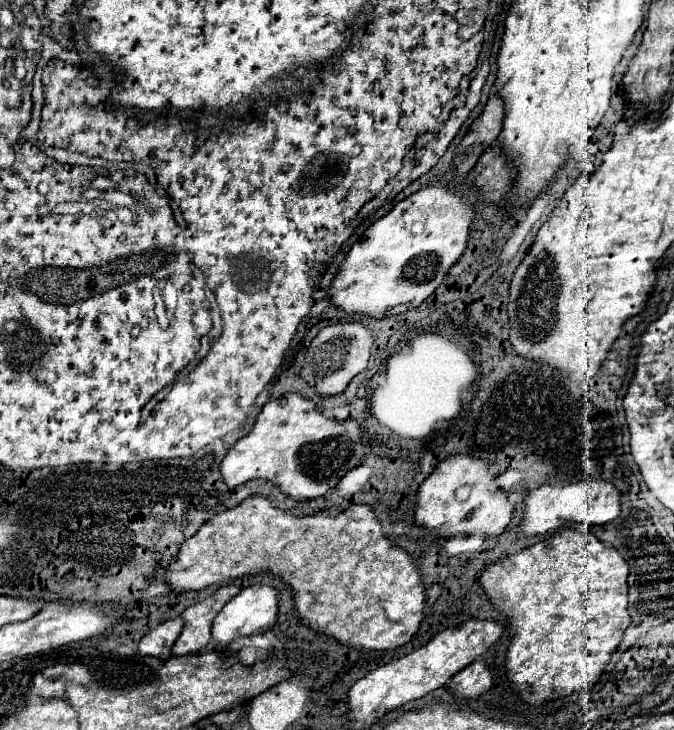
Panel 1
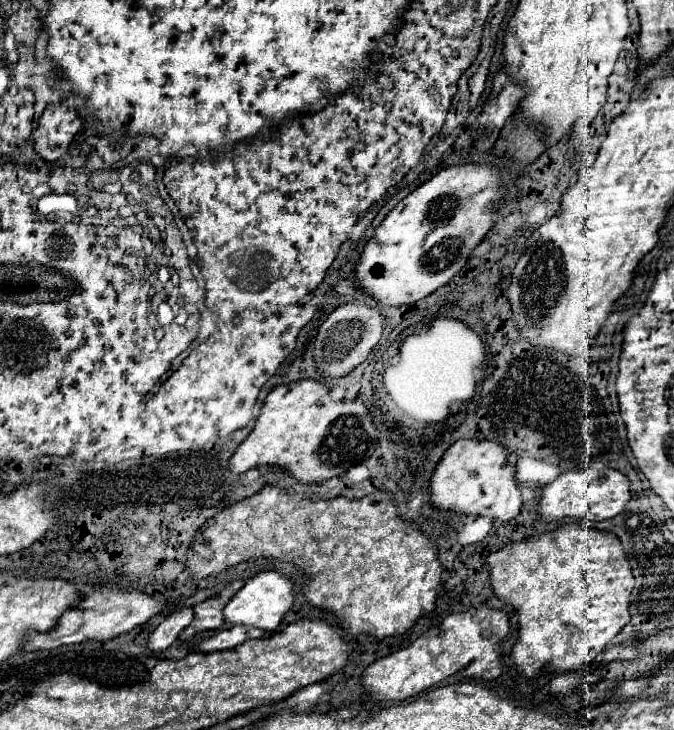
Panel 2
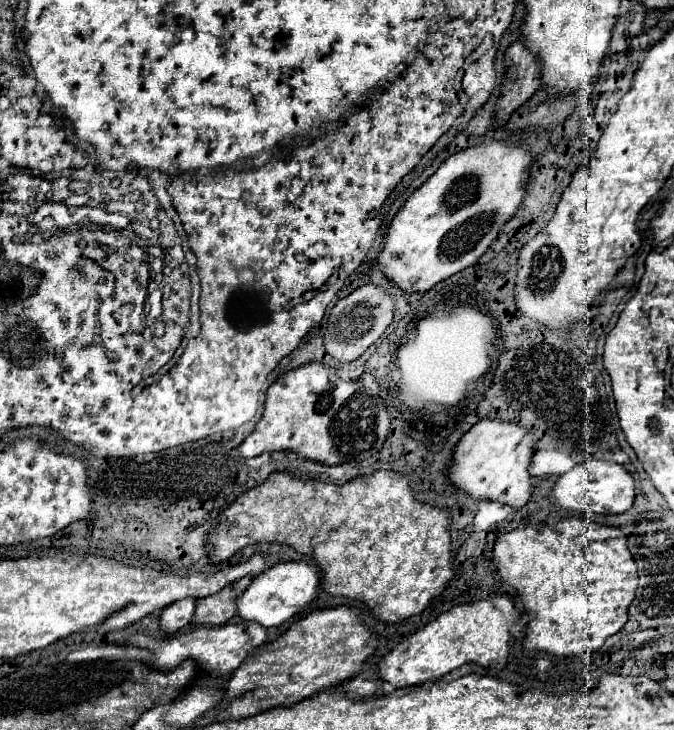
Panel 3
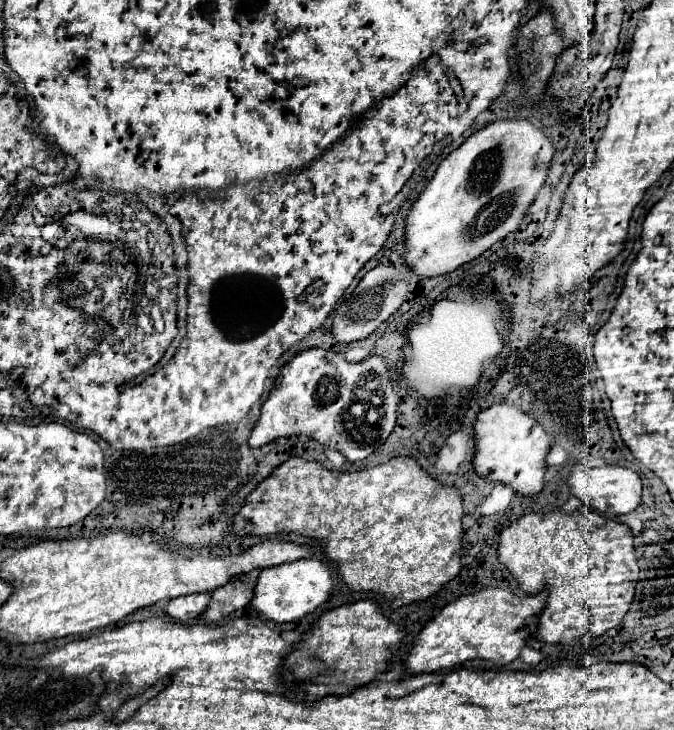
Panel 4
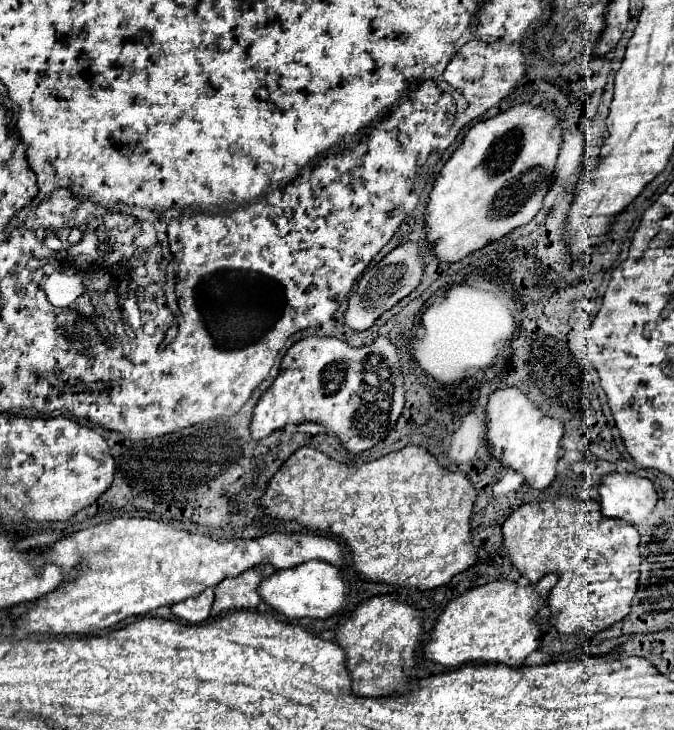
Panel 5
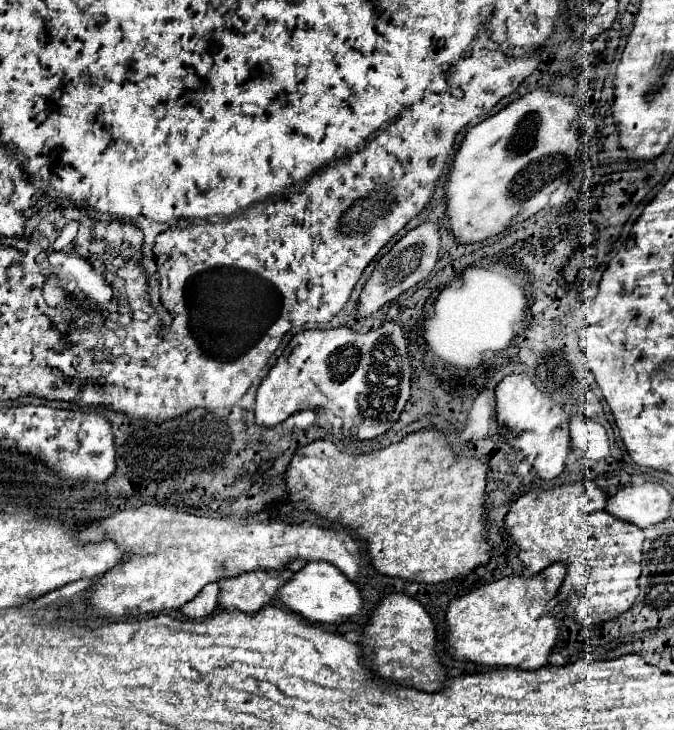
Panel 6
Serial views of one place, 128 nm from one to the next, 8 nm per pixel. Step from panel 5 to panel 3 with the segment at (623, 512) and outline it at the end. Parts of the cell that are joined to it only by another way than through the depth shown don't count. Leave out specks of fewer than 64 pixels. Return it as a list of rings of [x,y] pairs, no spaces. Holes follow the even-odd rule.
[[[590,460],[562,474],[550,492],[550,500],[562,510],[582,514],[622,514],[634,504],[634,478],[620,464],[606,460]]]

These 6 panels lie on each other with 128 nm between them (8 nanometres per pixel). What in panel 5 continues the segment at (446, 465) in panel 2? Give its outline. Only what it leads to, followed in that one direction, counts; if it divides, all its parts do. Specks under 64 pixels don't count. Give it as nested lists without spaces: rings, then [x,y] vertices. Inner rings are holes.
[[[518,388],[496,390],[488,400],[486,428],[490,454],[504,466],[520,472],[530,488],[542,490],[554,480],[564,426],[554,418],[544,418],[524,392],[518,392]]]

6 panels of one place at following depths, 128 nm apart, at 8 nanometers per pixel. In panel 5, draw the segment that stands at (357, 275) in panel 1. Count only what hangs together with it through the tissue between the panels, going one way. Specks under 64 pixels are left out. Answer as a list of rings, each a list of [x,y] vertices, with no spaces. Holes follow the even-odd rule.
[[[520,104],[508,108],[506,112],[500,112],[494,118],[476,122],[464,136],[464,142],[458,146],[458,150],[444,164],[444,168],[440,170],[440,178],[436,178],[434,188],[428,194],[424,228],[434,256],[454,264],[468,254],[484,248],[486,244],[504,238],[514,228],[528,224],[542,208],[542,200],[552,186],[552,172],[556,166],[560,144],[562,126],[556,114],[532,104]]]

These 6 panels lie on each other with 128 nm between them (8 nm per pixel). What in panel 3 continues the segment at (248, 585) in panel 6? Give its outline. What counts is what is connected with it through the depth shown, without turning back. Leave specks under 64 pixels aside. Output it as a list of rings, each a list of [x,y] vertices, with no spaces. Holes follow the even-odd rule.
[[[246,576],[246,578],[226,586],[220,594],[196,600],[192,624],[198,624],[198,626],[222,626],[222,624],[226,624],[236,614],[234,600],[246,590],[246,586],[250,582],[252,582],[252,578]]]

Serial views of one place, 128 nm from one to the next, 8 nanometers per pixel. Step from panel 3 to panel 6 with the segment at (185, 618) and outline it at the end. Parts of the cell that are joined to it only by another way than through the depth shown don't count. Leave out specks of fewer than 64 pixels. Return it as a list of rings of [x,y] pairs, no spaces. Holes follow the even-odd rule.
[[[212,582],[212,584],[206,584],[194,600],[184,604],[184,608],[180,608],[180,612],[188,620],[202,620],[202,618],[210,616],[216,608],[218,608],[218,584]]]

